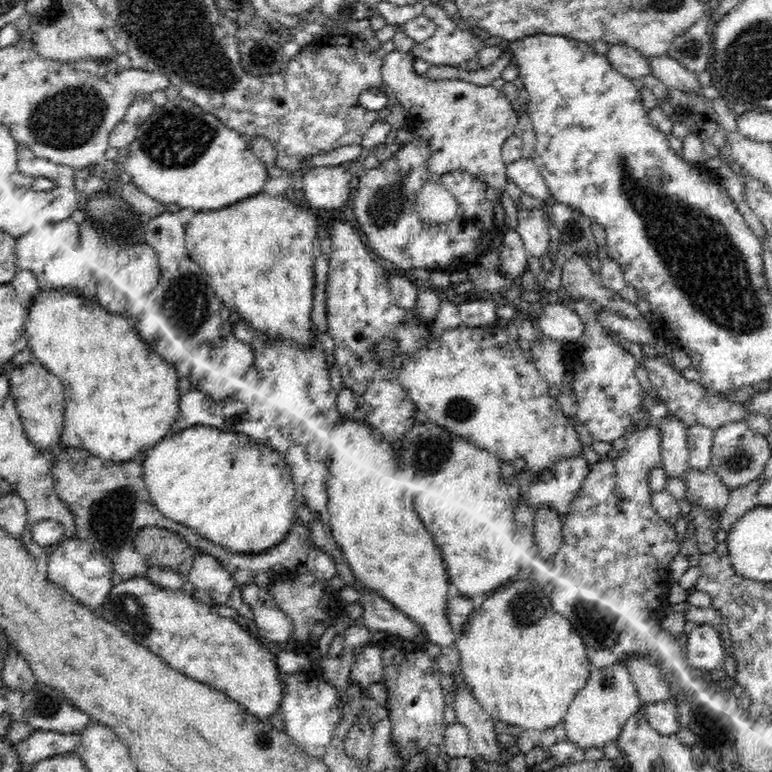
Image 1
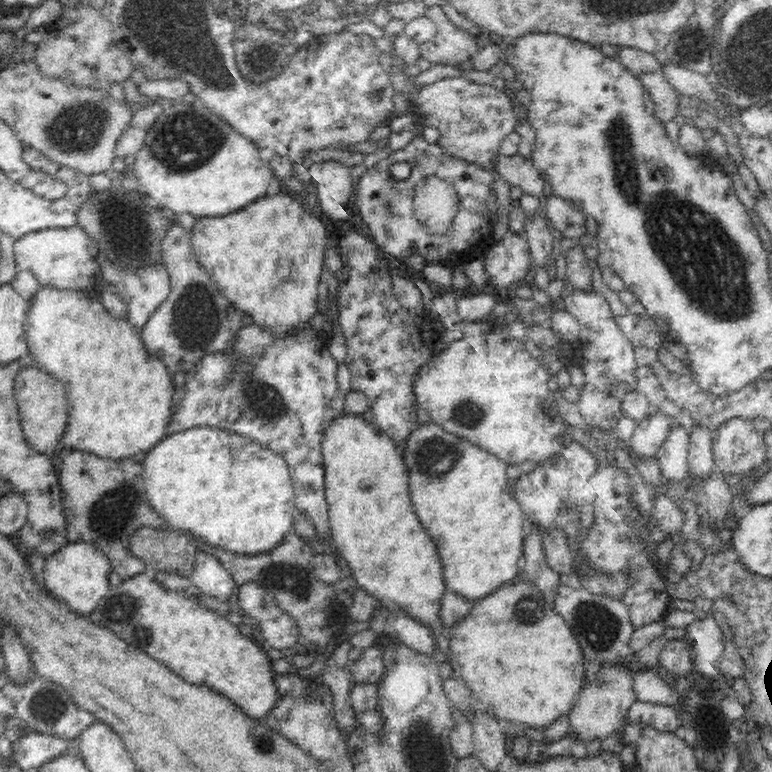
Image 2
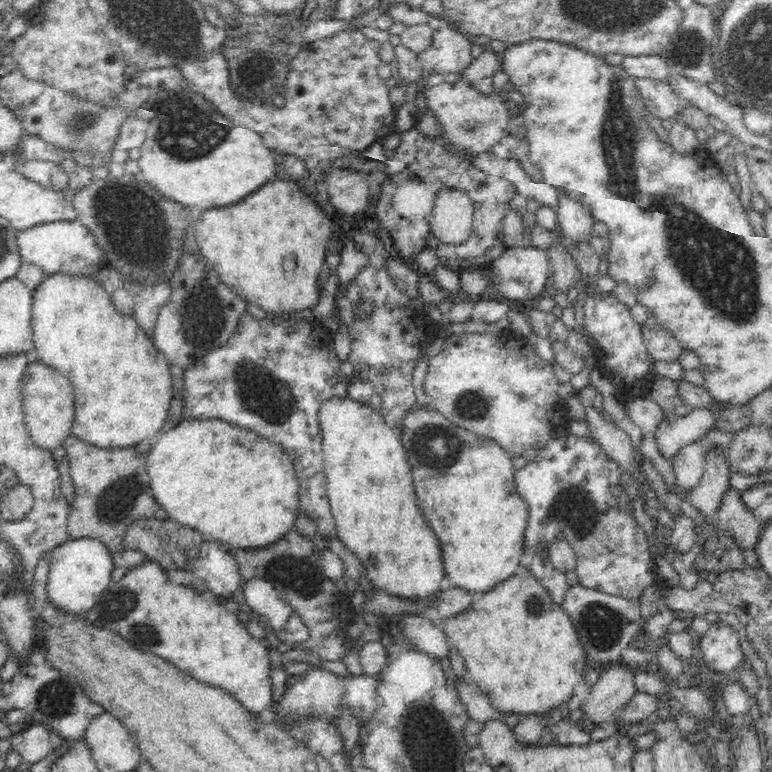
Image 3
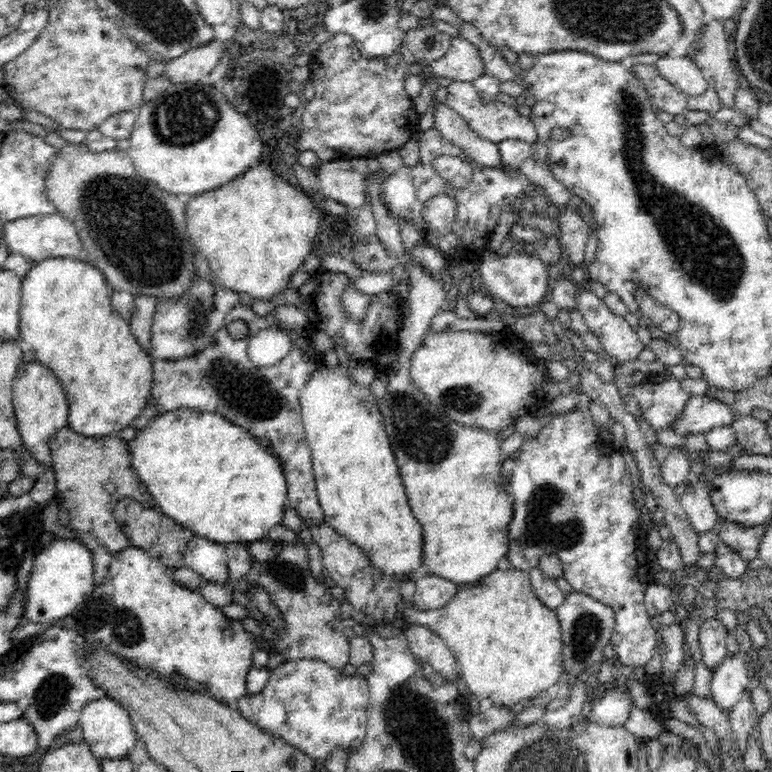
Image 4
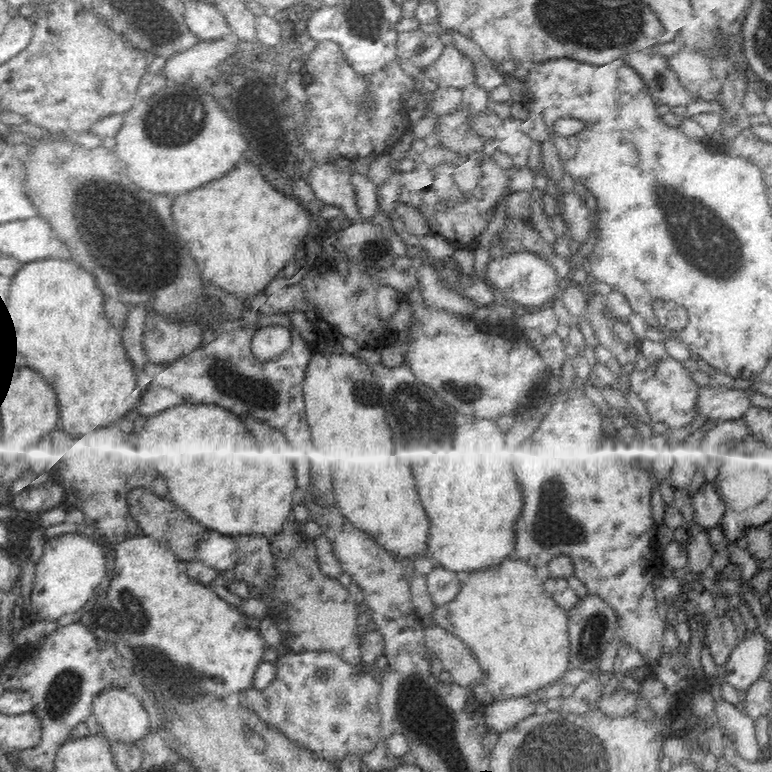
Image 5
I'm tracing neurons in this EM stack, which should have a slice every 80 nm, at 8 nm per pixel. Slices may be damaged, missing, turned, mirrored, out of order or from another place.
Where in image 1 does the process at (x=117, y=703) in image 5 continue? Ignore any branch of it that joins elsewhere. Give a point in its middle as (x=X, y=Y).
(x=108, y=760)

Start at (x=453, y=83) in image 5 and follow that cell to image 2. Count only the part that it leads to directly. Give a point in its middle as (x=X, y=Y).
(x=452, y=46)

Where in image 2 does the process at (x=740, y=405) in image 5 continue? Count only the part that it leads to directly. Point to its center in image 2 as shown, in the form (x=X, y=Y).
(x=650, y=433)

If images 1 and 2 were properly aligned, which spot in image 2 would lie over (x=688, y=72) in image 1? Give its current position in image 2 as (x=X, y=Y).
(x=687, y=69)

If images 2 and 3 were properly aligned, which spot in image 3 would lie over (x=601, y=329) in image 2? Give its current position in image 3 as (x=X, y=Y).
(x=616, y=337)

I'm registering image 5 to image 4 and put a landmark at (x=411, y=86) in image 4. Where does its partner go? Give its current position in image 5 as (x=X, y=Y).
(x=400, y=91)

